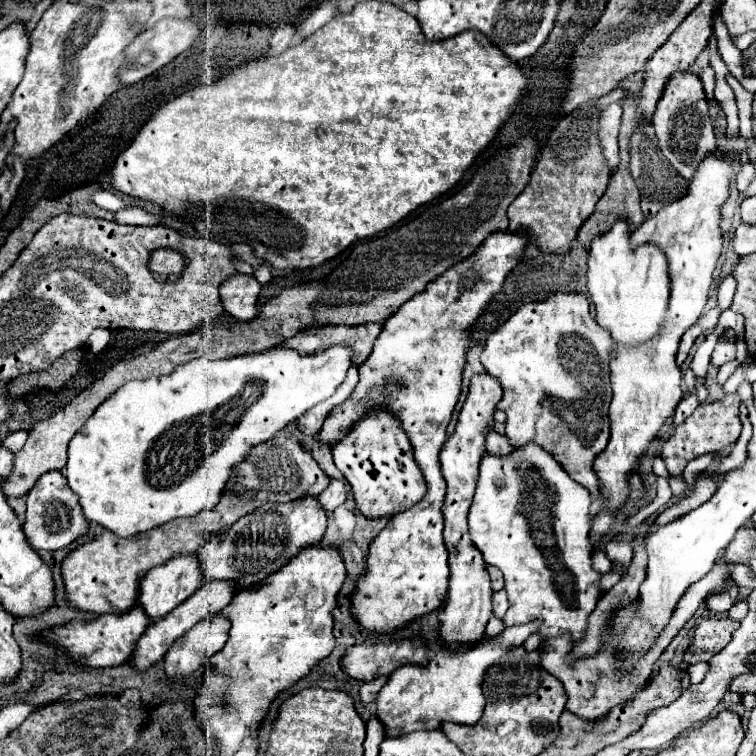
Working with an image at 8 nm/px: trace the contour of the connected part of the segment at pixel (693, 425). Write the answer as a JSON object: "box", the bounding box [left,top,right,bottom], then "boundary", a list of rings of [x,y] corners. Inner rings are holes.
{"box":[662,394,742,476],"boundary":[[[738,394],[726,396],[718,402],[712,404],[700,404],[692,416],[688,416],[676,430],[674,434],[664,442],[662,446],[662,460],[666,462],[666,468],[672,476],[680,476],[684,466],[688,464],[688,460],[708,454],[708,452],[716,452],[716,450],[724,450],[726,446],[730,446],[732,442],[738,440],[742,430],[742,422],[740,422],[740,398]]]}

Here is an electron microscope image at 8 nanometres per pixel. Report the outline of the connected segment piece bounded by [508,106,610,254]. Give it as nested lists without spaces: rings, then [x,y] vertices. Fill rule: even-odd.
[[[596,106],[576,108],[558,122],[540,152],[528,186],[524,192],[520,192],[520,196],[516,196],[516,200],[512,200],[508,208],[508,230],[520,230],[524,226],[530,240],[546,252],[562,254],[570,248],[580,224],[592,214],[596,200],[600,200],[604,188],[608,186],[610,166],[598,140],[600,112],[602,110]]]

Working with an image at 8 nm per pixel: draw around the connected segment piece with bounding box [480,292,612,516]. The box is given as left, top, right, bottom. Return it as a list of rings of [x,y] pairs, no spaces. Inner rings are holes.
[[[558,292],[548,296],[546,300],[522,304],[506,322],[502,322],[488,336],[484,352],[480,356],[486,372],[496,376],[502,384],[504,396],[496,408],[506,414],[506,436],[510,438],[512,446],[536,442],[542,448],[548,448],[570,472],[570,476],[590,490],[592,516],[602,508],[602,500],[598,496],[598,480],[592,472],[592,460],[600,450],[606,448],[610,436],[610,346],[612,340],[608,332],[602,326],[598,326],[590,314],[588,296],[582,292]]]

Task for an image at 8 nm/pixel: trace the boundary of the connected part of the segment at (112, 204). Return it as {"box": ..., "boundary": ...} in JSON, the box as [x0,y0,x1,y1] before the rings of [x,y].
{"box":[90,190,130,212],"boundary":[[[106,190],[96,192],[96,194],[92,194],[90,198],[92,198],[92,202],[94,202],[96,206],[100,206],[100,208],[104,208],[104,210],[110,210],[110,212],[116,212],[116,210],[122,210],[122,208],[128,208],[128,206],[130,206],[130,204],[126,204],[124,200],[120,200],[114,192],[106,192]]]}

